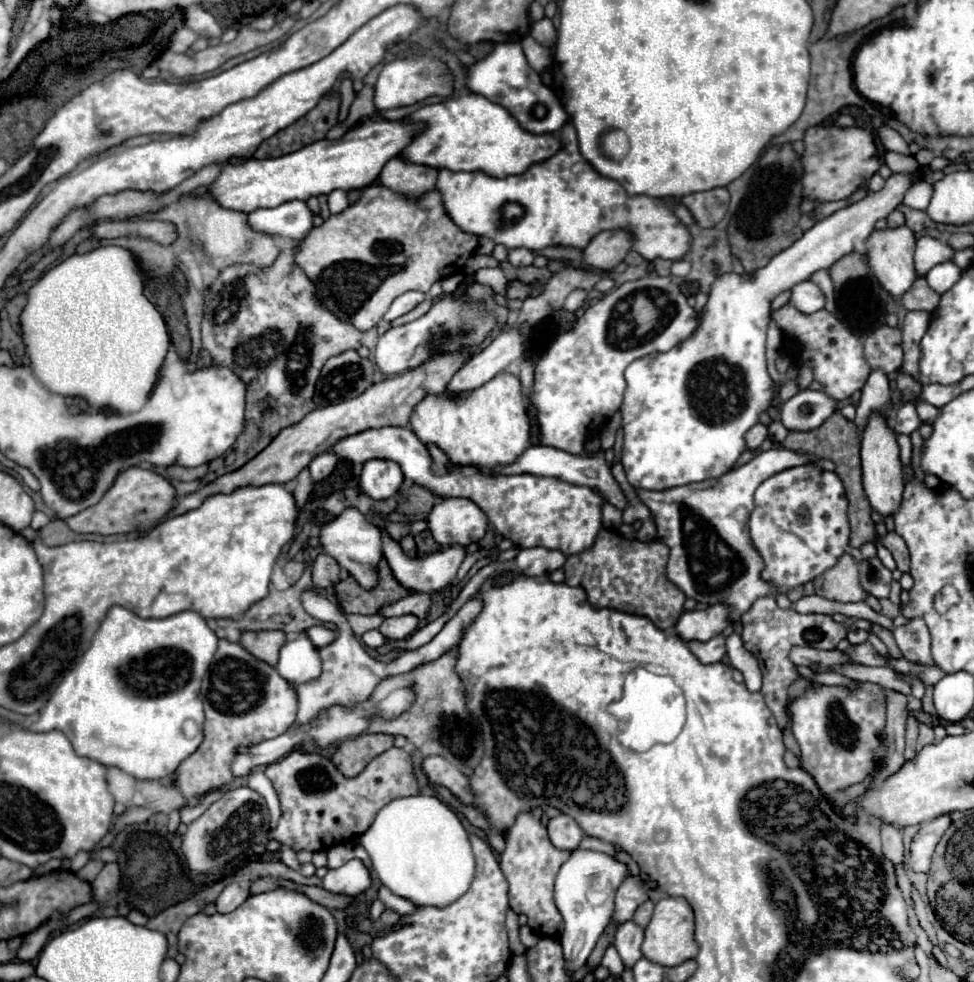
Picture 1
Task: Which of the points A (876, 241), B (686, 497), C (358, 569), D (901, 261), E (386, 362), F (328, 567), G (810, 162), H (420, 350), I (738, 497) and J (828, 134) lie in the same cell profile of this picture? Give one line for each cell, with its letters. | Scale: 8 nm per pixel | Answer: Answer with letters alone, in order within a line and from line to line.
A D
B I
C
E H
F
G J

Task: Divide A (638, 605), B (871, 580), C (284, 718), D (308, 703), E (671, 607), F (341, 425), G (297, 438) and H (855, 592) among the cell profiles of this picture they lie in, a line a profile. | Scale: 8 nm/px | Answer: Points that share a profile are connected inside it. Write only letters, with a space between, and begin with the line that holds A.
A E
B
C
D
F G
H

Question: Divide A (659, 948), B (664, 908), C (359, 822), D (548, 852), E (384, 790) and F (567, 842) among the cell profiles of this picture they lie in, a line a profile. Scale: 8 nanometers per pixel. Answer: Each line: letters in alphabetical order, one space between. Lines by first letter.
A B
C E
D
F

